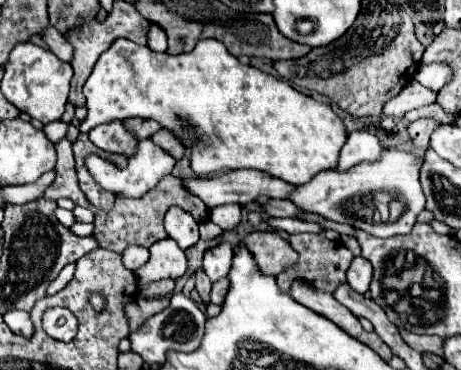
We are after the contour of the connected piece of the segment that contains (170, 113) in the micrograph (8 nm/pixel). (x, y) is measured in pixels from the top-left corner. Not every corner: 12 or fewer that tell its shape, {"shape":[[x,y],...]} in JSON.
{"shape":[[119,38],[83,86],[81,132],[155,120],[199,178],[293,184],[337,168],[327,104],[213,38]]}

